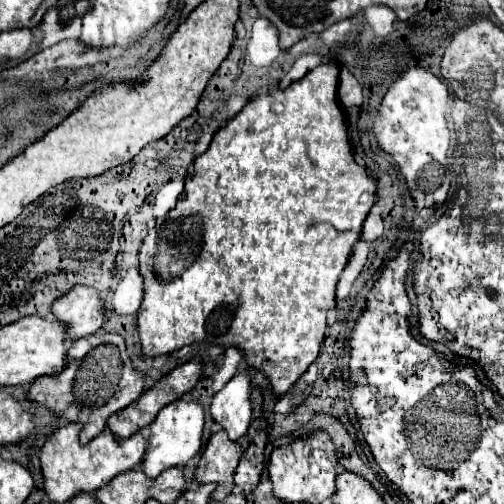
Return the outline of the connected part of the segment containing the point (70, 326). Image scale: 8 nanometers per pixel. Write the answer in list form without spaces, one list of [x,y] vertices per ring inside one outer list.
[[[76,286],[52,304],[52,314],[66,326],[68,338],[90,336],[104,324],[104,306],[98,292],[88,286]]]

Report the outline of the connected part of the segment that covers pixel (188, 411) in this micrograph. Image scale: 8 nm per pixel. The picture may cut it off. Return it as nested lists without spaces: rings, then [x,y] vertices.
[[[178,398],[176,402],[164,406],[158,412],[156,420],[148,426],[148,444],[140,470],[148,478],[156,478],[160,472],[168,468],[186,466],[186,462],[194,458],[202,448],[202,428],[204,428],[204,408],[196,400]]]

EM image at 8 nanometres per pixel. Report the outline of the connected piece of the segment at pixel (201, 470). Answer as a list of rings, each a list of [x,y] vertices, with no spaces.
[[[224,430],[216,432],[208,440],[202,452],[202,460],[198,462],[198,468],[194,472],[194,478],[200,484],[206,484],[206,482],[216,484],[216,490],[212,492],[212,500],[222,502],[232,492],[234,472],[242,454],[244,454],[244,448],[238,442],[228,440]]]

